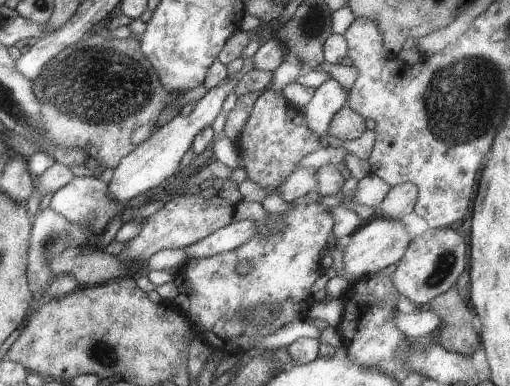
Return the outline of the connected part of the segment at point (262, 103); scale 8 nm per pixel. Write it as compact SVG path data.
M270 88L258 95L257 102L254 103L253 110L250 113L250 118L246 121L237 142L233 143L239 150L237 152L238 160L240 160L241 168L246 171L246 180L252 181L262 188L274 190L277 190L283 181L298 168L298 163L304 156L322 148L320 139L308 126L302 111L289 99L286 99L282 94L276 94Z

